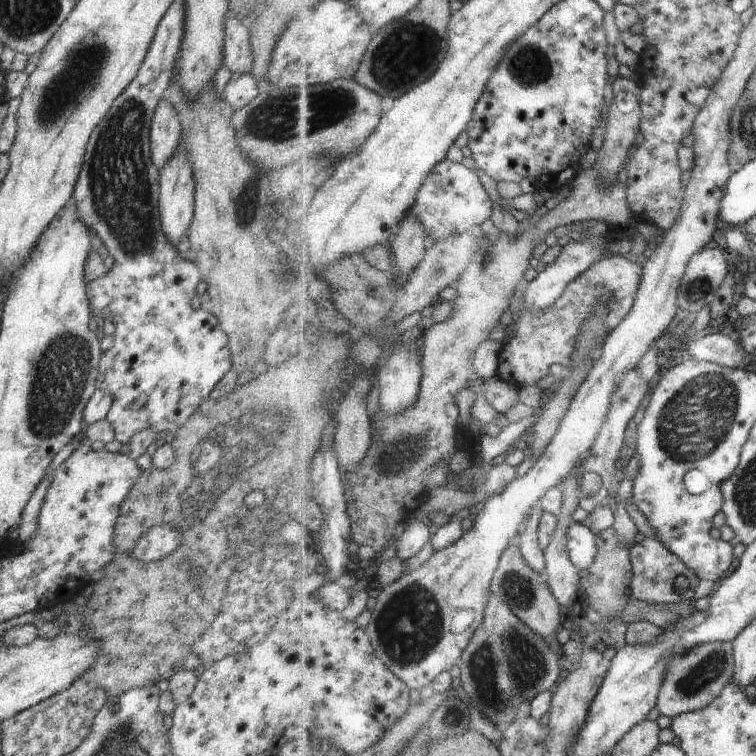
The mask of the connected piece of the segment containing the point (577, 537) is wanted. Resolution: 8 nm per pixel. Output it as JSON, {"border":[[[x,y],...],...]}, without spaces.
{"border":[[[574,523],[568,530],[568,550],[574,566],[578,570],[588,570],[598,558],[597,534],[582,523]]]}

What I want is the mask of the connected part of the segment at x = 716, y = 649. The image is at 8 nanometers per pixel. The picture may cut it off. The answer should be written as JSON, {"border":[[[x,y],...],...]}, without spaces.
{"border":[[[732,641],[708,642],[704,646],[698,646],[690,654],[672,656],[657,708],[662,715],[673,720],[684,713],[708,708],[723,694],[728,681],[735,677],[735,667],[735,646]]]}

